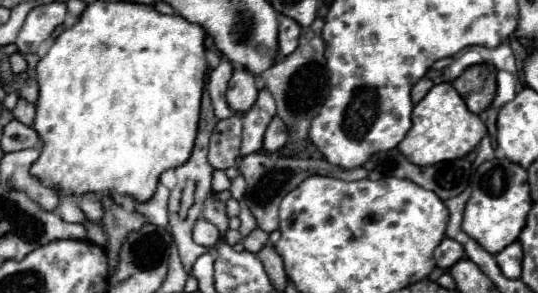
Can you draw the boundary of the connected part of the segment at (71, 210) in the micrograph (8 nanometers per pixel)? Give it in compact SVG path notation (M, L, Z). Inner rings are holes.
M63 196L61 202L59 202L59 206L57 206L57 210L59 210L59 216L65 222L77 222L77 224L85 224L87 222L87 218L81 212L79 202L77 202L75 196Z

